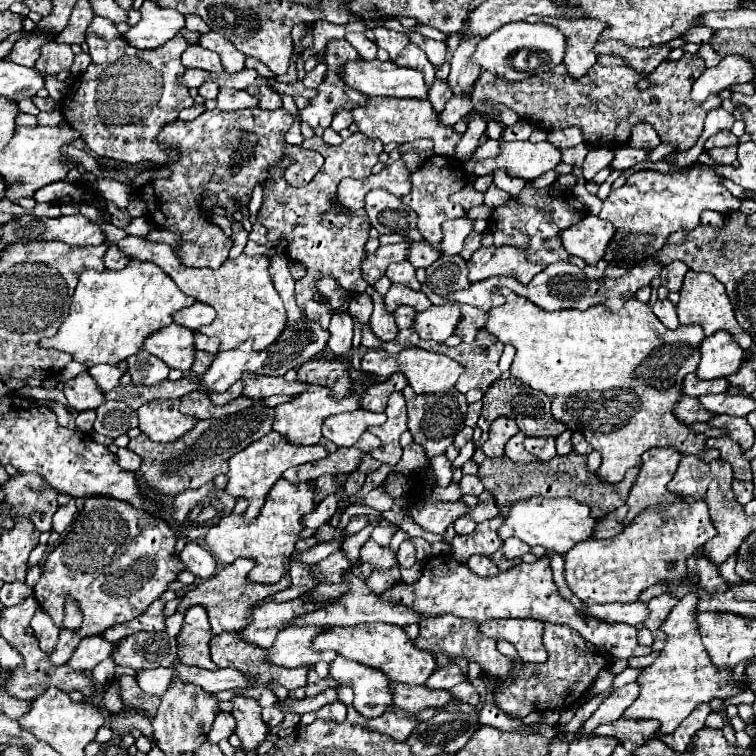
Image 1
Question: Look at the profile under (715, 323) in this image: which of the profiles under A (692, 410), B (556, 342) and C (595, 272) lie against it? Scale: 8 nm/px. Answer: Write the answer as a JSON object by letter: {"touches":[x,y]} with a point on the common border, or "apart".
{"A":"apart","B":{"touches":[696,324]},"C":"apart"}

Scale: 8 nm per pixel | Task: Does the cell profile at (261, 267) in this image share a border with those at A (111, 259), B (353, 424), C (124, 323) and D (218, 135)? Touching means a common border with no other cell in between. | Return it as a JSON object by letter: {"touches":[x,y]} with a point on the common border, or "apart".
{"A":{"touches":[123,251]},"B":"apart","C":{"touches":[167,274]},"D":{"touches":[200,267]}}

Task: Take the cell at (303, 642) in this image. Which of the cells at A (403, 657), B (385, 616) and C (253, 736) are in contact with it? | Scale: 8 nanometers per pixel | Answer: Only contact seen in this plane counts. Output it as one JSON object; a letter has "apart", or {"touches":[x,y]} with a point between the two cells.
{"A":{"touches":[325,649]},"B":{"touches":[312,624]},"C":"apart"}

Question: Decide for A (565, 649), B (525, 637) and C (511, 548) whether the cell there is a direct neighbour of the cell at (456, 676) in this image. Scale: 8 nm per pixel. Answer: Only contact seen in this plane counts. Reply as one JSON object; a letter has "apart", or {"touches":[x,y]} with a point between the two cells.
{"A":"apart","B":"apart","C":"apart"}

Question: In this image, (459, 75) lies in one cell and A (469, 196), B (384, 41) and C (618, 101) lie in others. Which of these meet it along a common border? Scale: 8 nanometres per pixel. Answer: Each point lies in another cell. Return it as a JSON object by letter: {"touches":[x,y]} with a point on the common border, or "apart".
{"A":"apart","B":"apart","C":{"touches":[474,82]}}

